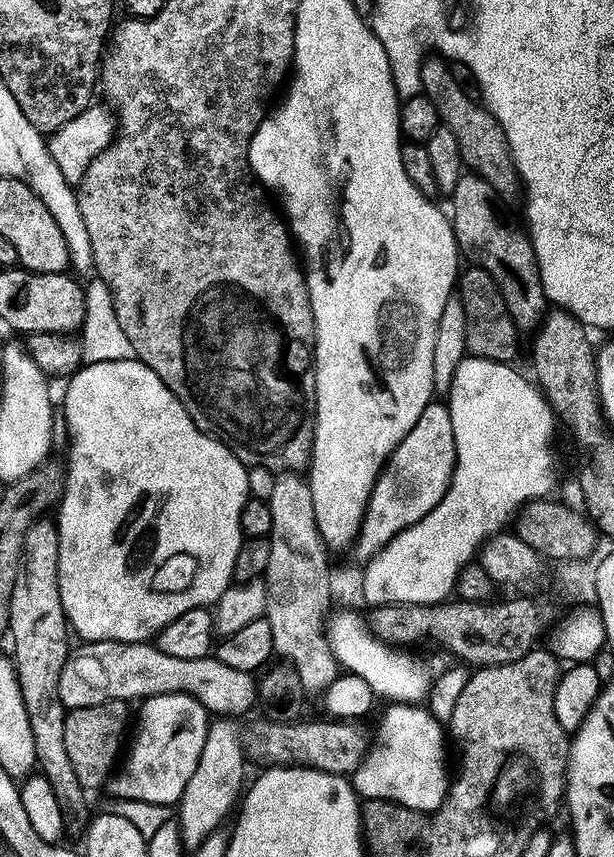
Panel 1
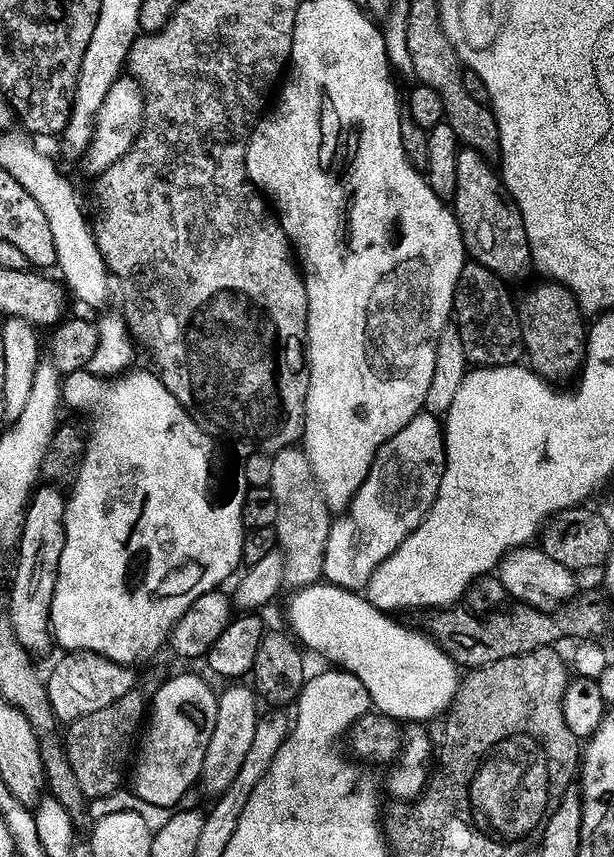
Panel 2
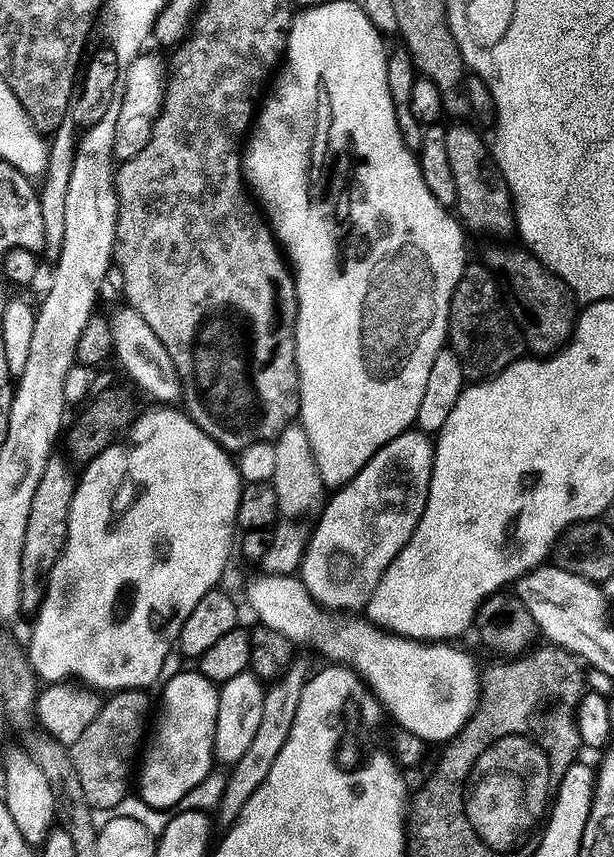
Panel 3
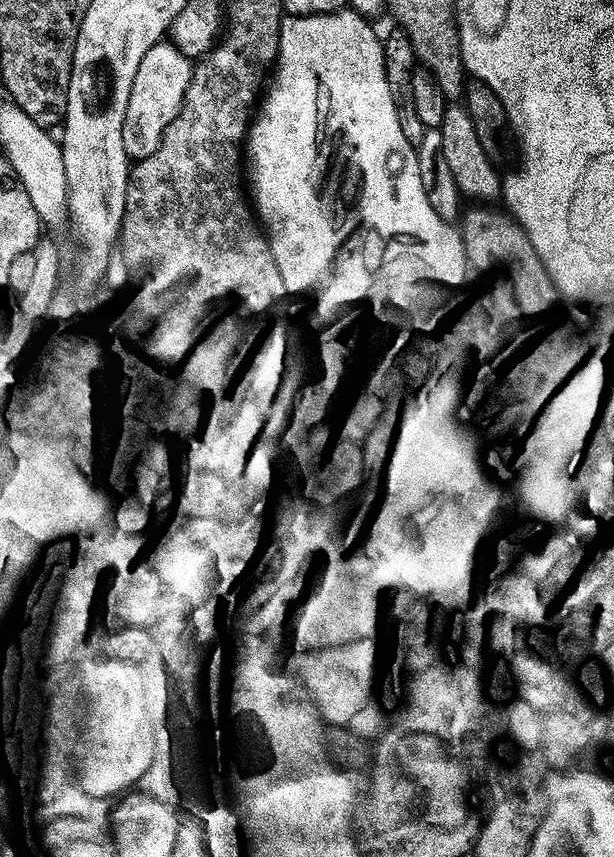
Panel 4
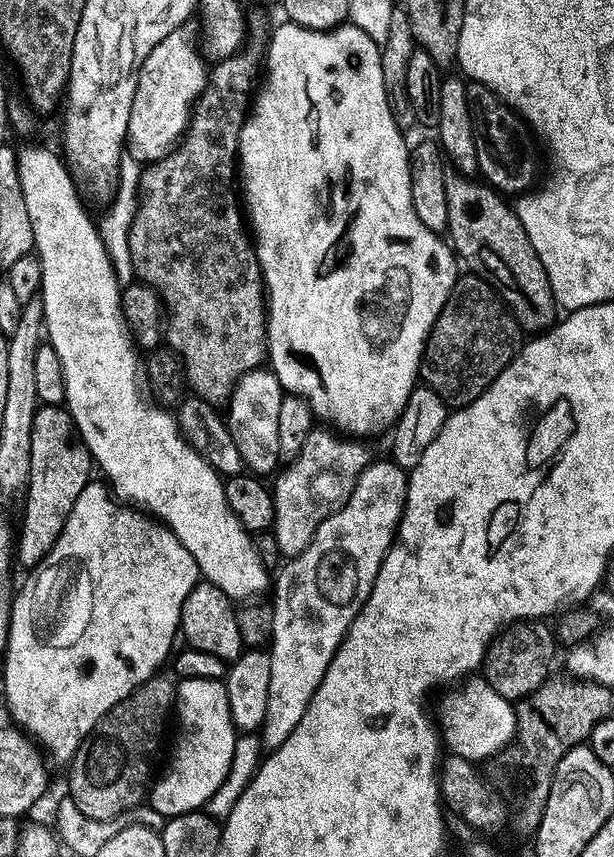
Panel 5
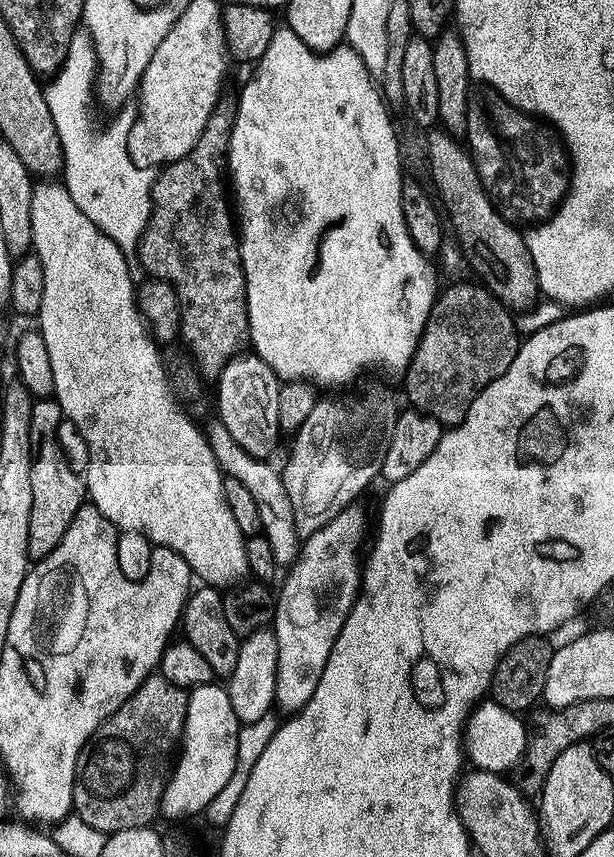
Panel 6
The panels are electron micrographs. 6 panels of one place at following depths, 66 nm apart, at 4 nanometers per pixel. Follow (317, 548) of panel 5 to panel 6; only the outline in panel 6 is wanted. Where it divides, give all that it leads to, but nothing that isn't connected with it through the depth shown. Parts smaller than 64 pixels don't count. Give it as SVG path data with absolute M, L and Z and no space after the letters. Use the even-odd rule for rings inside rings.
M349 506L339 509L336 515L326 522L326 526L315 529L301 543L300 554L287 569L286 573L288 573L288 577L285 578L280 592L278 588L278 595L274 600L274 619L270 627L276 633L276 641L278 642L278 678L276 679L275 707L277 709L281 708L284 712L288 712L284 714L295 714L299 712L301 708L306 706L306 702L310 702L310 698L314 698L314 690L318 690L318 681L322 679L322 670L326 670L326 658L330 658L330 650L334 650L334 642L338 638L338 634L342 630L342 626L346 622L346 618L350 614L350 610L354 606L357 596L362 591L362 552L360 556L360 547L364 544L364 512L362 509L356 507Z

